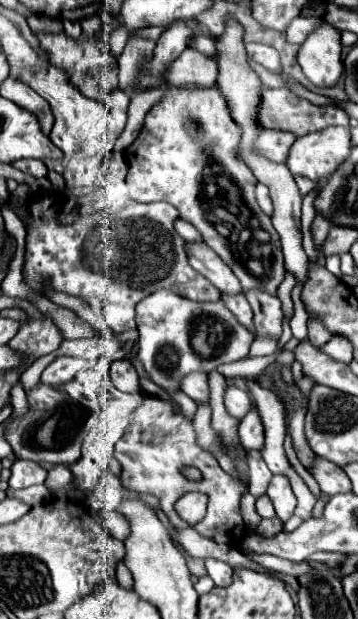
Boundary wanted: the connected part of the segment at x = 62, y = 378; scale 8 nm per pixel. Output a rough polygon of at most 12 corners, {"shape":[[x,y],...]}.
{"shape":[[57,357],[41,375],[41,383],[61,387],[81,367],[71,357]]}

